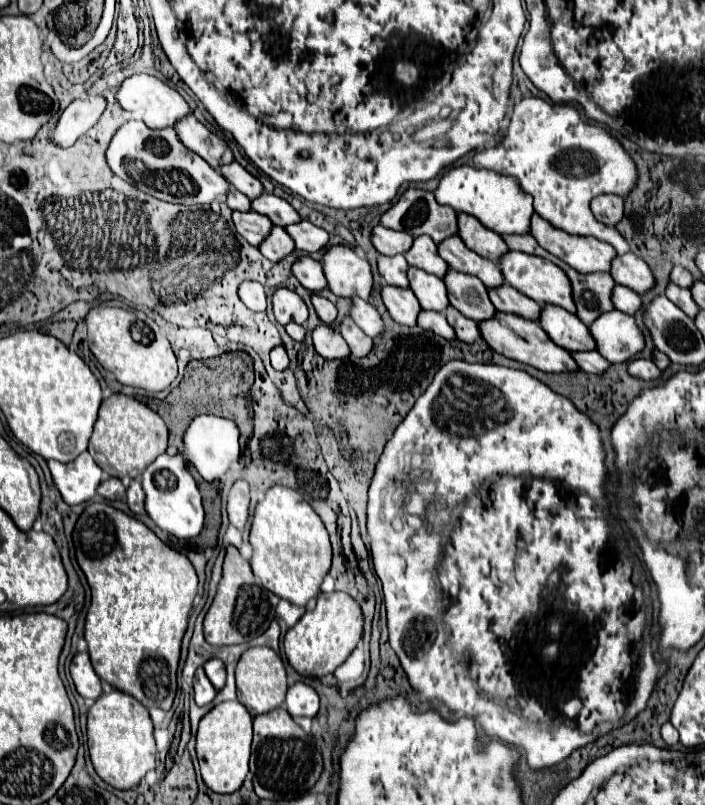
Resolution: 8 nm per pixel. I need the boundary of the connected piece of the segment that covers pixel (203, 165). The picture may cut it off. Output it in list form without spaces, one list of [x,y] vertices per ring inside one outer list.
[[[128,121],[118,129],[108,147],[108,165],[118,177],[126,179],[140,191],[168,203],[204,205],[224,201],[230,189],[230,183],[220,171],[212,169],[200,155],[184,147],[174,127],[150,129],[144,125],[144,121]]]

